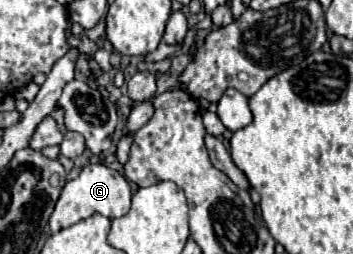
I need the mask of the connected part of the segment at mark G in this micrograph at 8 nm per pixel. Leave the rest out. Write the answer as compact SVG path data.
M87 164L77 178L69 180L63 186L61 196L55 204L55 210L49 218L49 228L51 228L51 232L59 232L63 228L69 228L69 226L77 224L79 220L89 218L95 212L113 220L113 218L125 216L129 212L129 206L131 206L129 180L123 174L119 174L117 170L111 170L105 164Z

